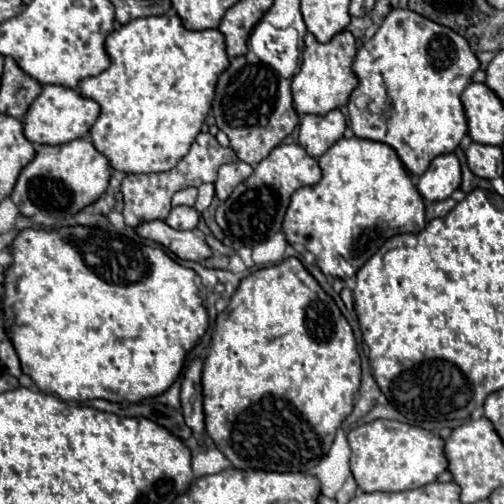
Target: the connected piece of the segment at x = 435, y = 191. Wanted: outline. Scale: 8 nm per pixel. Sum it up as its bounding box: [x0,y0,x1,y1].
[417,154,461,200]

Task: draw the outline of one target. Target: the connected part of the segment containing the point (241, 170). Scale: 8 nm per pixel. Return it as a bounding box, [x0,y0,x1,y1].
[215,162,253,200]

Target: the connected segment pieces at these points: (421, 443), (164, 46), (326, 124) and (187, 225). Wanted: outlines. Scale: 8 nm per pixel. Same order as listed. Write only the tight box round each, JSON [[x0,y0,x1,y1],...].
[[347,420,447,492],[81,14,229,174],[299,110,347,158],[167,206,201,230]]

